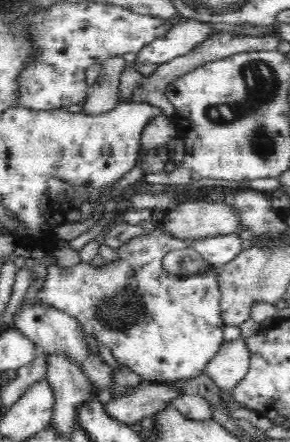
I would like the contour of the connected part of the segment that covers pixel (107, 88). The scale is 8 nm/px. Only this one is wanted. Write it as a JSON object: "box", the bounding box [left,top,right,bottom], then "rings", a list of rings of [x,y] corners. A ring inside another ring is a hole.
{"box":[83,56,129,113],"rings":[[[115,56],[101,62],[100,75],[83,106],[85,113],[102,113],[117,105],[120,76],[129,65],[123,56]]]}

